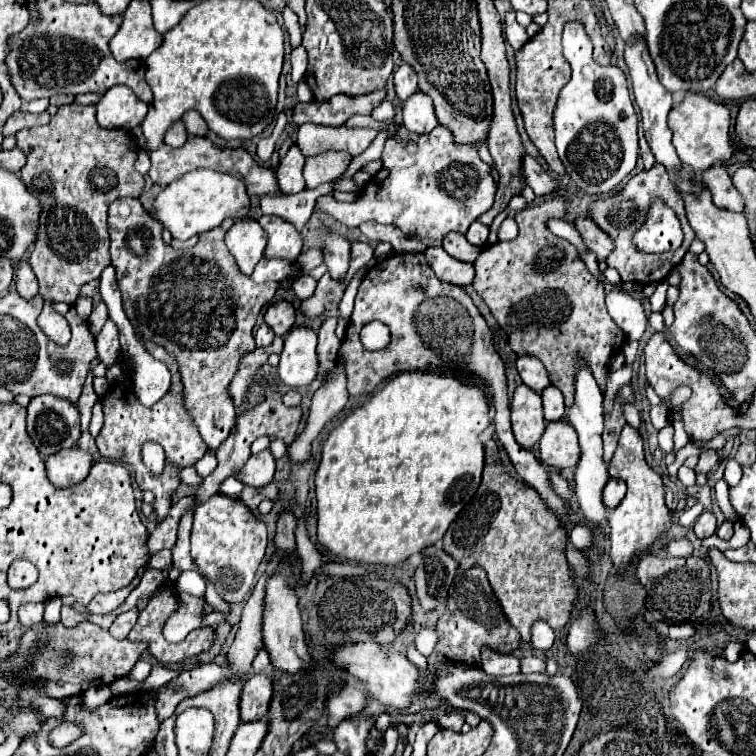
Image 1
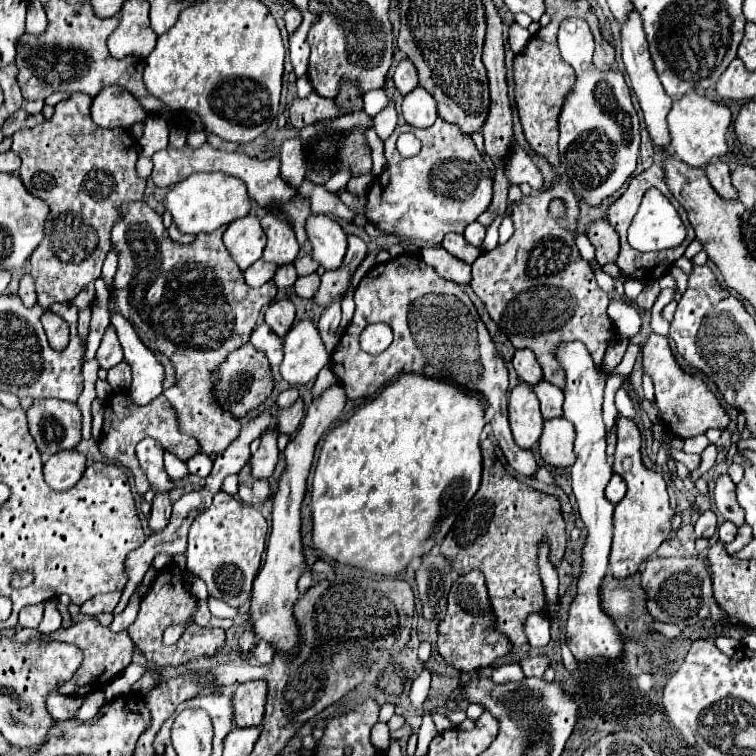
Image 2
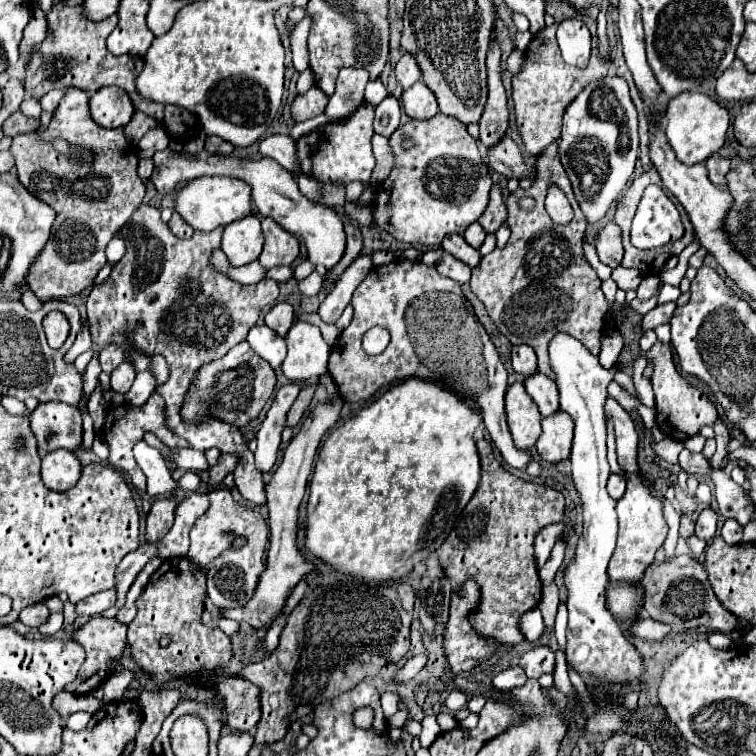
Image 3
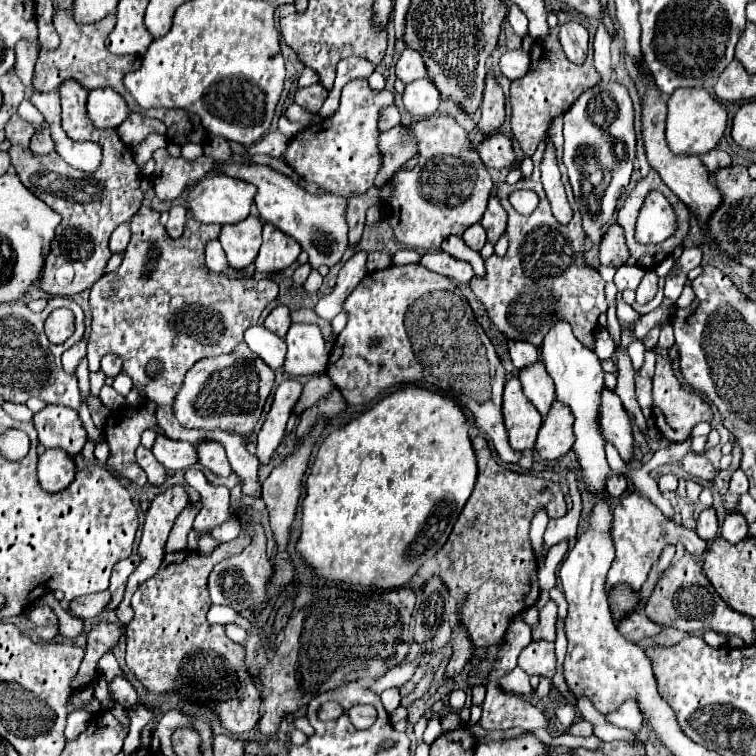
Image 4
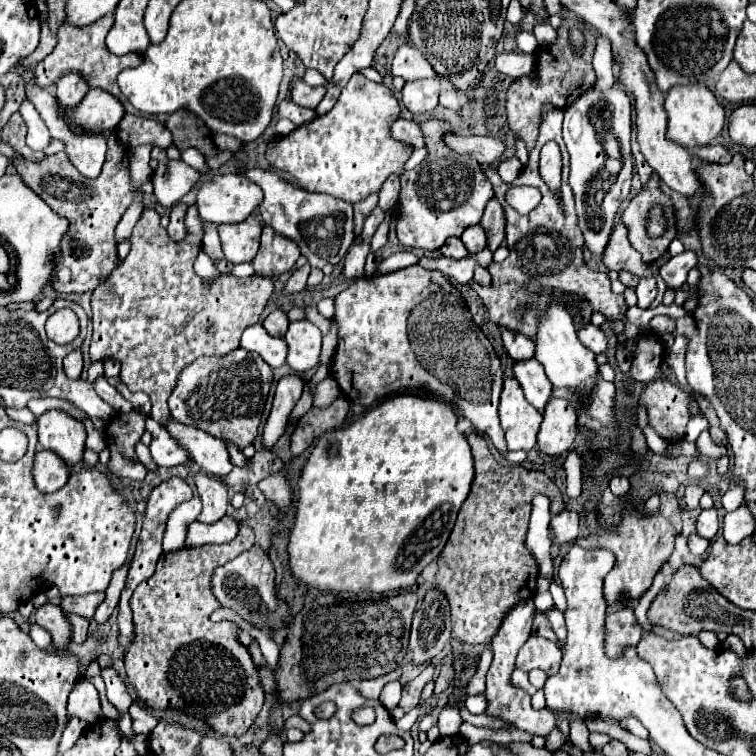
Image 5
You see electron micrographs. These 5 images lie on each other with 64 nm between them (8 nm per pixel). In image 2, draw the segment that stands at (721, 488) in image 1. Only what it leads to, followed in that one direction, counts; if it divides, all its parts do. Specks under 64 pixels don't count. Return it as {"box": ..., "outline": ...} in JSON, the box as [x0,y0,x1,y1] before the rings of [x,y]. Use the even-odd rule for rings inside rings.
{"box":[714,474,744,526],"outline":[[[728,474],[718,476],[716,480],[716,488],[714,488],[714,504],[718,508],[718,512],[734,522],[736,526],[744,524],[744,508],[736,504],[736,484],[730,480]]]}

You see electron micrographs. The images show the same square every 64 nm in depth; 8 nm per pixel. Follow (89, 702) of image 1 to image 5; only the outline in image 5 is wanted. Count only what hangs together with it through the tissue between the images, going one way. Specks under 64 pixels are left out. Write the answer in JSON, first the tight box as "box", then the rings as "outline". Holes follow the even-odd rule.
{"box":[58,718,88,754],"outline":[[[70,718],[70,722],[64,728],[64,734],[62,734],[62,740],[60,740],[60,746],[58,746],[58,754],[64,754],[66,750],[70,750],[76,744],[76,740],[82,736],[86,726],[88,724],[78,720],[78,718]]]}

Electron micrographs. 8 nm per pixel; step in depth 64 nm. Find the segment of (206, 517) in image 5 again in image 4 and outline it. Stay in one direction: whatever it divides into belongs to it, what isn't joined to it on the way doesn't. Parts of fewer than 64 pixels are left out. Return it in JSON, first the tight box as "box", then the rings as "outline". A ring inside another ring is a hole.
{"box":[186,470,230,530],"outline":[[[186,470],[186,482],[198,490],[202,508],[194,520],[196,530],[208,530],[230,518],[230,494],[226,486],[212,486],[200,470]]]}

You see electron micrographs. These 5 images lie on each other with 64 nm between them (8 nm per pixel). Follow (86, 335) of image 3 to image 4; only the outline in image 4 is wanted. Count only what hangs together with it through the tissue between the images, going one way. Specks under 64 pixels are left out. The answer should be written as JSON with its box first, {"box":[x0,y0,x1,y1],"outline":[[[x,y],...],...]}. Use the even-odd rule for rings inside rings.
{"box":[62,342,86,374],"outline":[[[78,342],[76,346],[72,346],[70,350],[66,350],[62,354],[62,364],[64,364],[64,370],[68,374],[76,374],[76,368],[80,364],[80,360],[86,356],[86,342]]]}

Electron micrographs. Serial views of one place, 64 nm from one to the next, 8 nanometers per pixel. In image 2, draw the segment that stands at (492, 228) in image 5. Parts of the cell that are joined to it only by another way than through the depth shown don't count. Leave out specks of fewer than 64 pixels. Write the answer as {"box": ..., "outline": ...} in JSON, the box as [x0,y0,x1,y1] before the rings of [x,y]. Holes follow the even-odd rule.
{"box":[478,164,510,228],"outline":[[[500,164],[496,166],[496,176],[494,176],[494,196],[492,196],[492,204],[488,206],[488,210],[478,218],[478,222],[488,228],[496,216],[502,216],[508,212],[508,186],[510,182],[506,180],[504,172],[500,172]]]}

